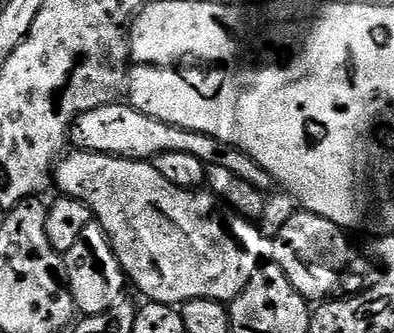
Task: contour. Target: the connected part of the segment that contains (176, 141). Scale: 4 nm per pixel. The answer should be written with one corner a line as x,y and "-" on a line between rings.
117,102
98,106
94,110
86,110
72,122
70,140
79,151
97,152
107,156
117,156
127,160
147,160
151,162
155,156
166,150
175,150
185,154
194,154
205,166
213,164
231,170
238,178
250,182
262,193
273,191
274,185
270,174
262,170
242,150
231,148
226,142
218,142
218,138
210,138
210,134
198,134
194,130
179,128
173,124
162,122
158,118
150,118
150,114
142,114
127,102

